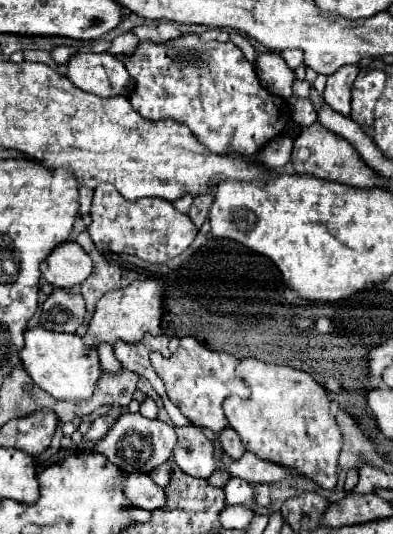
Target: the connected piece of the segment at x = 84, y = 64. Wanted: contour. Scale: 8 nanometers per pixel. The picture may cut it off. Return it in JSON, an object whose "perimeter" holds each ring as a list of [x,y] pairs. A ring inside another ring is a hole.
{"perimeter":[[[77,53],[69,59],[71,83],[99,97],[115,97],[133,93],[135,81],[127,73],[121,59],[111,53]]]}

